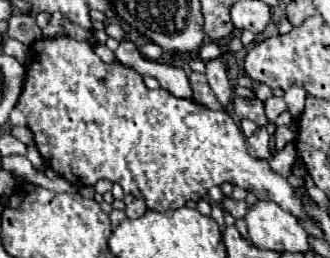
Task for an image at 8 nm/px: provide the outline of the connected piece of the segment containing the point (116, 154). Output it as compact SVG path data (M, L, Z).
M68 35L40 39L30 45L26 81L16 107L26 115L28 129L34 133L34 143L46 165L72 185L78 185L78 181L82 185L94 185L100 179L108 179L120 183L124 193L142 197L148 209L168 211L182 207L190 199L200 201L210 187L230 181L252 191L262 201L278 203L294 217L314 223L304 209L306 197L302 197L282 175L272 171L266 159L256 159L248 153L240 127L226 111L210 111L192 99L174 97L164 89L150 91L142 75L118 63L102 63L88 43L80 43Z

